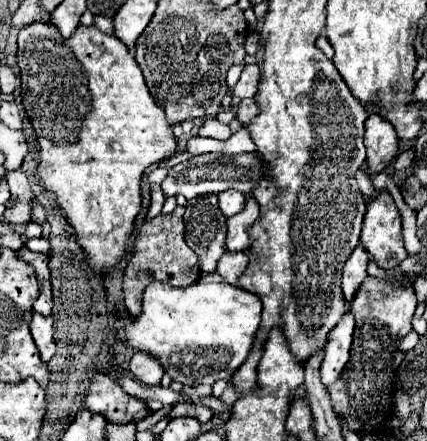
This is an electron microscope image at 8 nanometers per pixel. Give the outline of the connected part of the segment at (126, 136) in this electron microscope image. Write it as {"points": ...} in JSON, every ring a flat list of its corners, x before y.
{"points":[[34,22,30,26,24,26,18,34,18,66,20,66,20,78,22,76,34,76,36,78,34,80,36,90,26,90,26,88,22,90,22,104,24,104,26,114,28,114,30,122,36,130,36,136,38,136,38,146,40,146,38,176,46,184,46,190,56,194,56,200,58,200,64,216,74,226,76,238,80,238,80,246,84,246,84,250,88,250,88,258,92,258,92,266,96,266,96,268,114,266,120,260,120,256,124,254,126,240,128,240,132,226,134,226,134,218,138,216,138,212,142,208,140,180,142,180,144,170,156,162,170,158,176,152,176,138,172,136,172,126,168,126,168,122,164,118,164,110,160,110,160,106,156,106,154,98,150,96,150,90,142,78,142,70,138,68,130,48,124,46,116,36,108,36,108,34,100,32,96,26,78,26,70,38,64,38,56,30,56,26,46,24,46,22]]}

